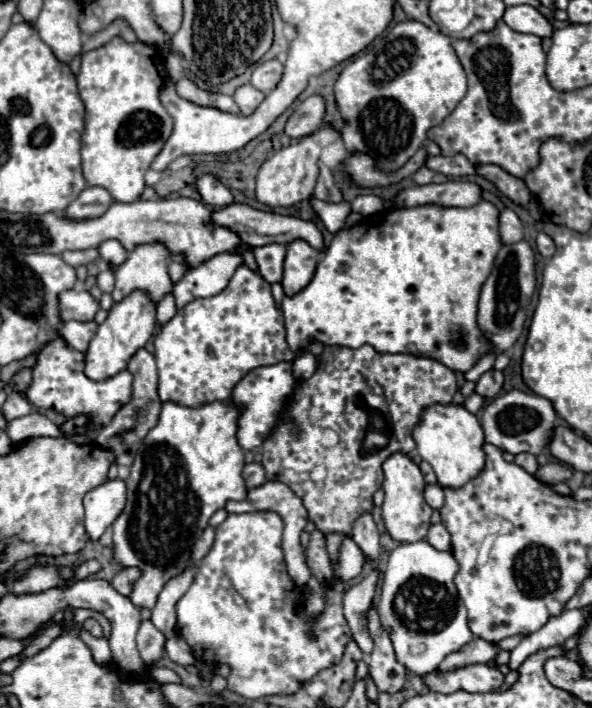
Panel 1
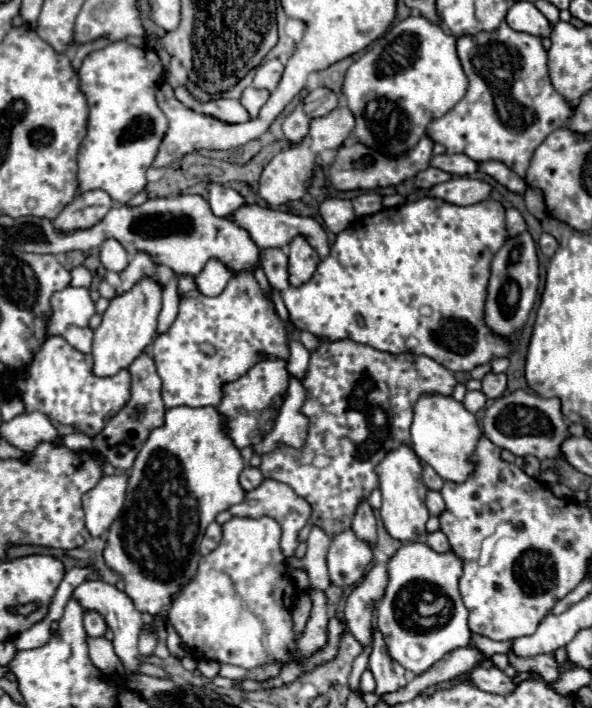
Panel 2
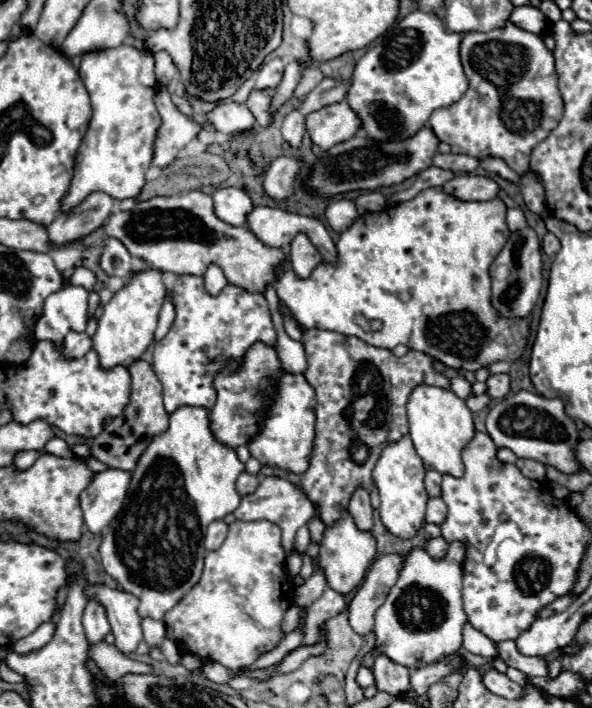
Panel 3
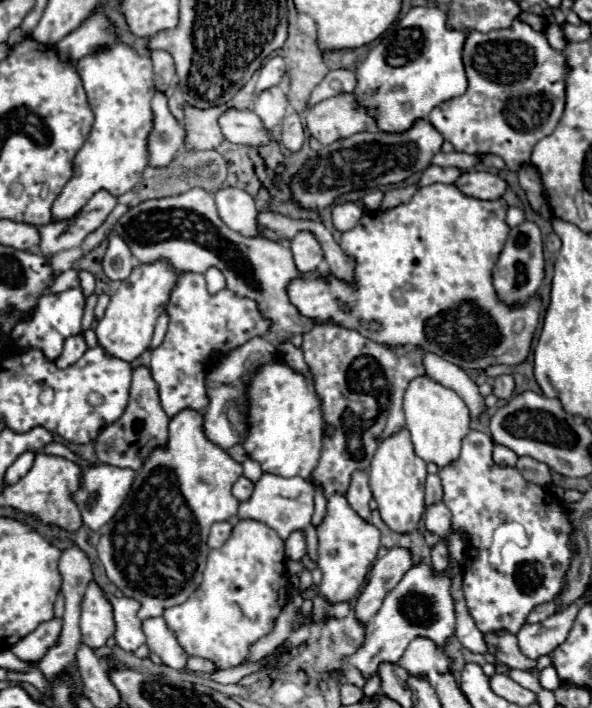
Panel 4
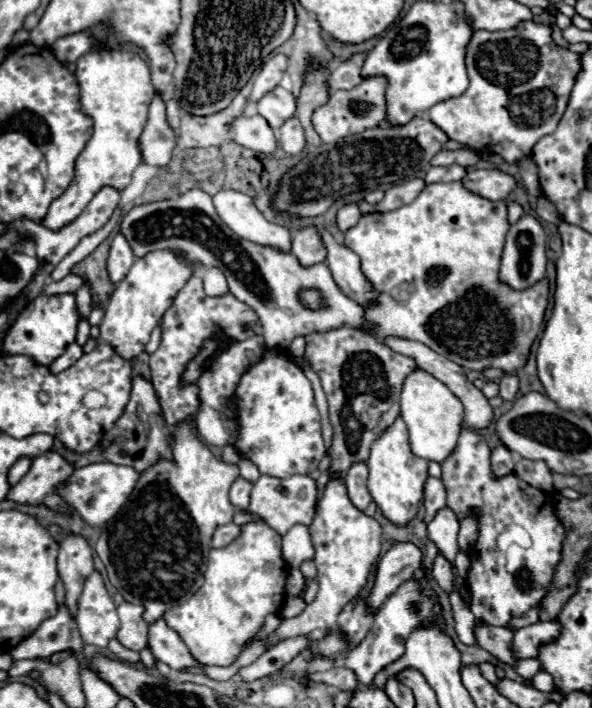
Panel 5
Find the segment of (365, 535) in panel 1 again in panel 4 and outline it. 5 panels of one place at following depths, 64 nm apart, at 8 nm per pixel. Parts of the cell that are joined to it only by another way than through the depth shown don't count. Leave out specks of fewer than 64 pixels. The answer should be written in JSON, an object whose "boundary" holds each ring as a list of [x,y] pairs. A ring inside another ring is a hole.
{"boundary":[[[356,470],[350,478],[350,488],[346,492],[346,498],[350,502],[350,506],[362,516],[362,518],[370,518],[370,508],[368,502],[372,500],[372,492],[368,488],[368,472],[366,470]]]}

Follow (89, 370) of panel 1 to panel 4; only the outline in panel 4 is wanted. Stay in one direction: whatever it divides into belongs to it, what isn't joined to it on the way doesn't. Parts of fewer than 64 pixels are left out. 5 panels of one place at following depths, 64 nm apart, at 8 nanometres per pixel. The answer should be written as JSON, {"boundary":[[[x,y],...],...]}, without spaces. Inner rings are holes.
{"boundary":[[[156,260],[152,264],[140,264],[132,270],[132,274],[122,280],[120,288],[110,296],[110,304],[106,308],[104,318],[96,326],[98,344],[110,354],[120,360],[132,362],[138,358],[150,344],[154,324],[158,316],[166,310],[166,304],[170,300],[170,294],[174,286],[178,284],[178,278],[182,276],[180,270],[176,270],[166,260]]]}

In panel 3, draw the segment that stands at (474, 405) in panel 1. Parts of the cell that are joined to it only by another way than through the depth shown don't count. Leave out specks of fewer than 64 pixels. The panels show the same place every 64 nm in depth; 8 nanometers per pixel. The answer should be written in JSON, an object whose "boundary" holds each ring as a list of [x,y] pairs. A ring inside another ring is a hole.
{"boundary":[[[482,394],[482,396],[470,396],[470,398],[466,400],[466,404],[468,404],[468,408],[470,408],[472,412],[478,412],[478,410],[486,408],[490,402],[492,402],[492,398],[490,398],[488,394]]]}

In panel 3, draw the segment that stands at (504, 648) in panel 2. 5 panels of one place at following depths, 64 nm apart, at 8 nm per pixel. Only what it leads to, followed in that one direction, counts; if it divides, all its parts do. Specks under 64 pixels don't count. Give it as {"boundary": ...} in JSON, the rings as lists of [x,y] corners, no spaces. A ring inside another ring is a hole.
{"boundary":[[[470,622],[464,624],[464,632],[462,632],[462,646],[472,652],[472,654],[480,654],[486,658],[494,658],[496,656],[496,644],[484,636],[482,632],[478,632],[476,628],[472,628]]]}

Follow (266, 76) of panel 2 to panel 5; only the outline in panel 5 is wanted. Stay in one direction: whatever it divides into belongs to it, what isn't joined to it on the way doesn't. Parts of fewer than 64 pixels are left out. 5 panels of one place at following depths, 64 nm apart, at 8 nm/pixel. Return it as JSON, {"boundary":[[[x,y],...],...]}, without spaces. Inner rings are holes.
{"boundary":[[[272,52],[262,64],[256,80],[254,80],[254,86],[252,86],[252,94],[248,98],[248,102],[258,102],[266,92],[274,90],[284,72],[288,68],[288,58],[279,52]]]}

